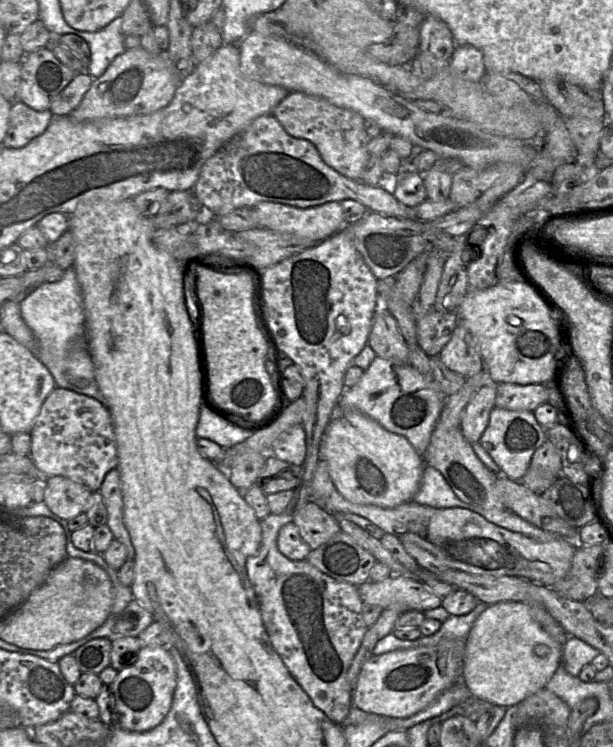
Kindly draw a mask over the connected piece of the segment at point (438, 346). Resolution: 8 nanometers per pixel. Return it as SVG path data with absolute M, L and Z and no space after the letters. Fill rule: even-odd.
M432 309L416 321L418 346L428 357L439 355L451 339L457 323L457 311L438 312Z

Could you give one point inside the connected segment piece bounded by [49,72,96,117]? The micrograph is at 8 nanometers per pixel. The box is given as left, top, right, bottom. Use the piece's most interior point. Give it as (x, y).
(69, 99)

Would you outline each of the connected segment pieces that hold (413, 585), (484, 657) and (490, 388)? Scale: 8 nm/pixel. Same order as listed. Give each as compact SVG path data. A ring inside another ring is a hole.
M395 574L381 582L367 581L358 586L358 591L364 604L380 606L383 610L397 607L402 612L425 612L442 604L442 598L425 584Z
M527 603L489 605L465 640L462 681L471 693L493 705L510 707L544 688L562 663L562 648L532 617Z
M491 380L472 397L465 408L460 430L471 444L479 441L487 428L490 413L495 407L497 385Z

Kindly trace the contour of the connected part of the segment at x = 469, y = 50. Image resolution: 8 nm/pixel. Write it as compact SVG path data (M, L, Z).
M468 44L456 47L448 65L456 75L470 82L479 82L485 73L482 52Z

